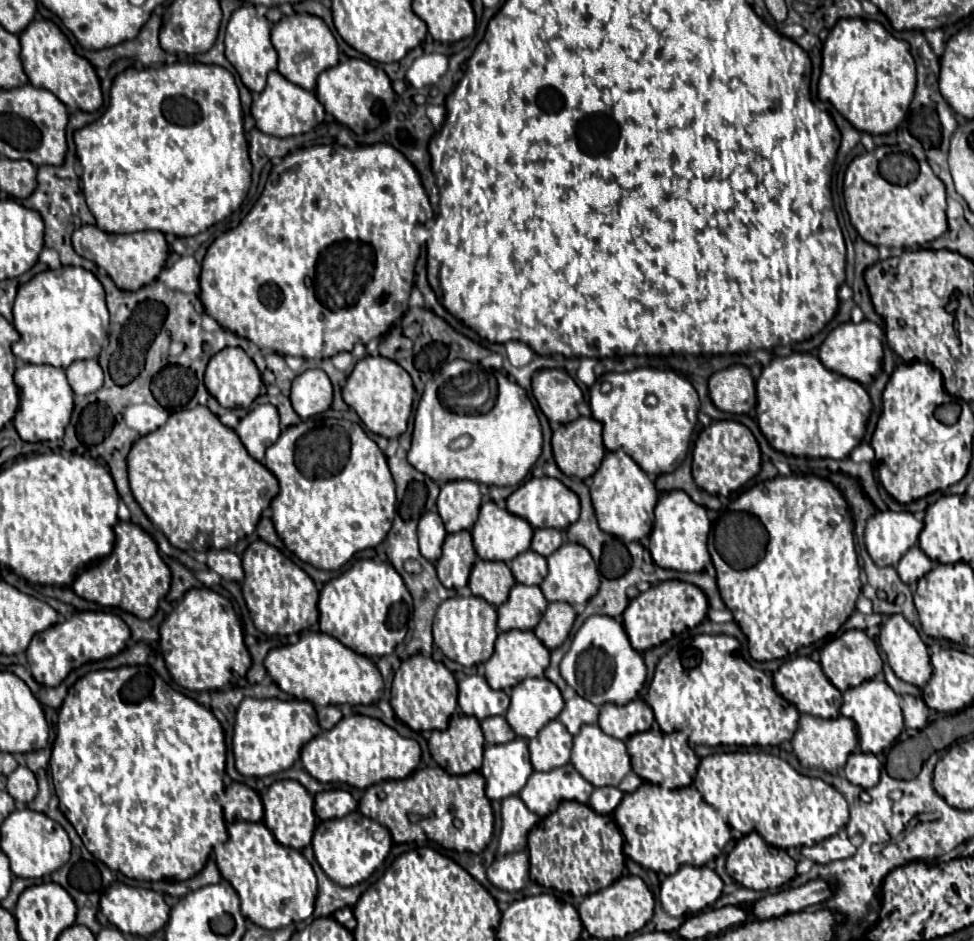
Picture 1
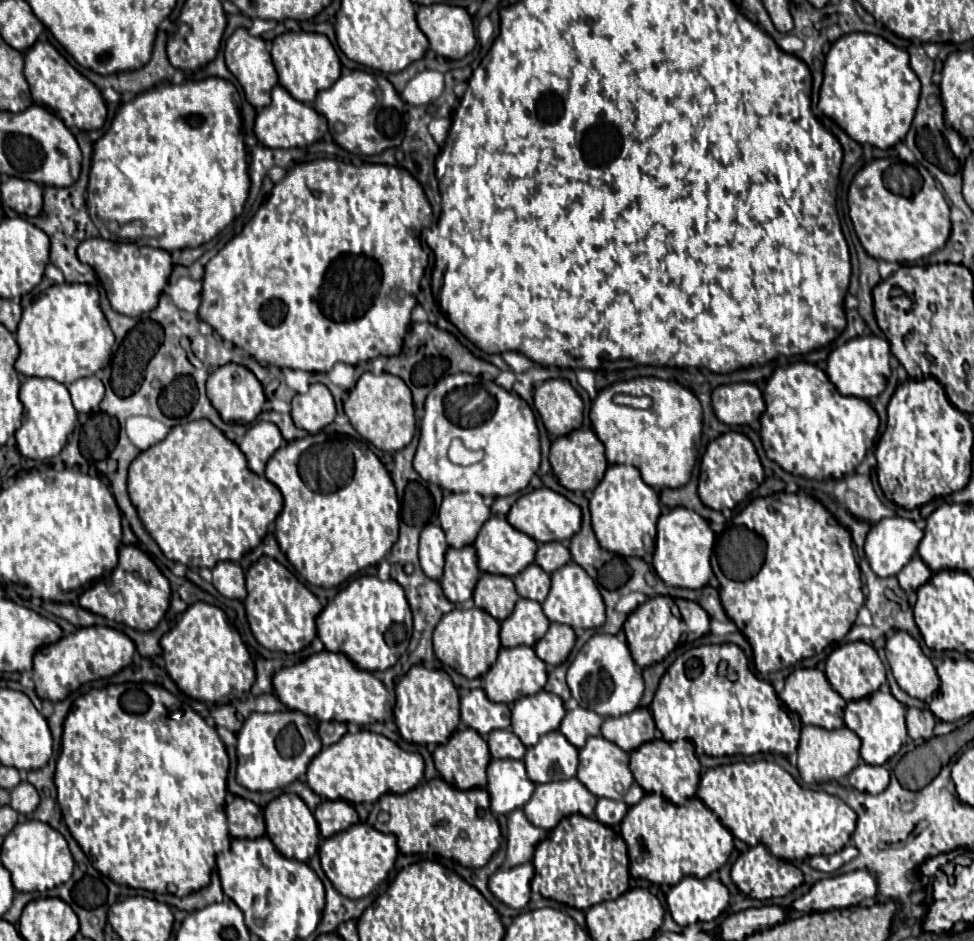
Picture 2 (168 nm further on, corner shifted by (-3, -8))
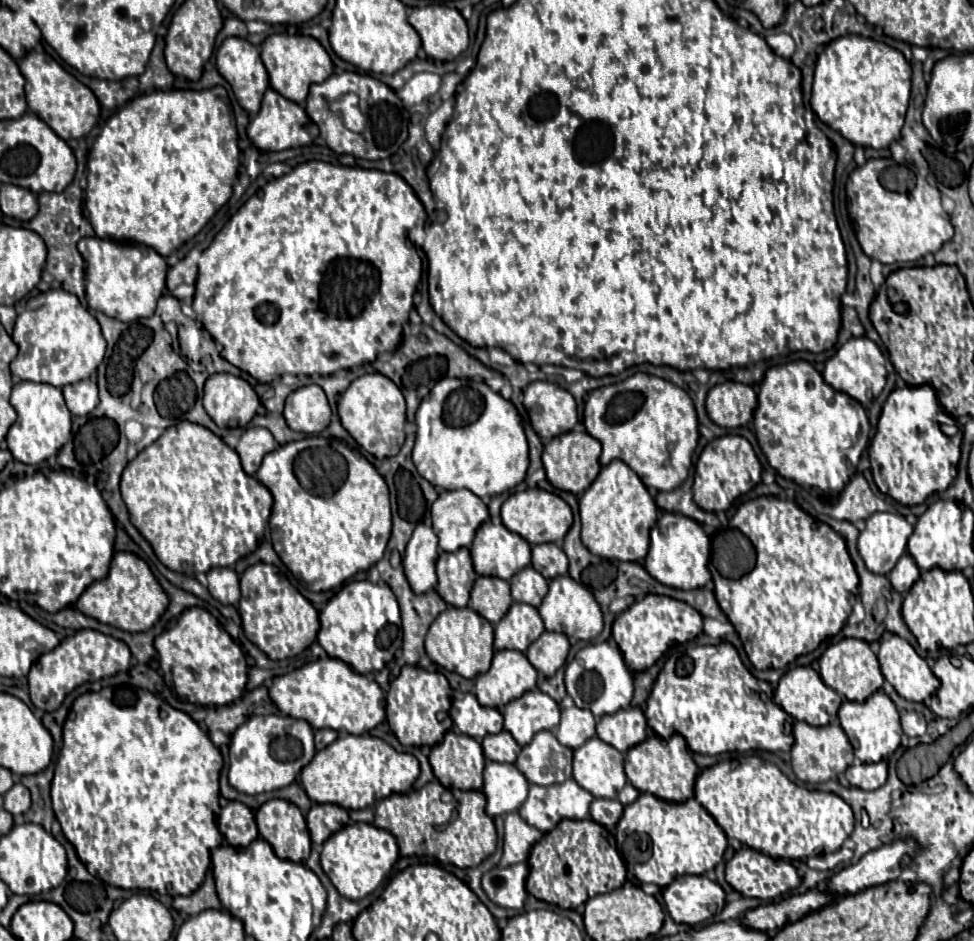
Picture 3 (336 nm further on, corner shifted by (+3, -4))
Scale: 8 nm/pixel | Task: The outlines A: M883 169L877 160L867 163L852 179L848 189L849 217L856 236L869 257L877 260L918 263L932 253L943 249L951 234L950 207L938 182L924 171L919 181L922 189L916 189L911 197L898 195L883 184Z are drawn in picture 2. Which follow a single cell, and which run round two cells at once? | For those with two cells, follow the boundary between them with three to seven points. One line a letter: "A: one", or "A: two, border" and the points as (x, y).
A: one

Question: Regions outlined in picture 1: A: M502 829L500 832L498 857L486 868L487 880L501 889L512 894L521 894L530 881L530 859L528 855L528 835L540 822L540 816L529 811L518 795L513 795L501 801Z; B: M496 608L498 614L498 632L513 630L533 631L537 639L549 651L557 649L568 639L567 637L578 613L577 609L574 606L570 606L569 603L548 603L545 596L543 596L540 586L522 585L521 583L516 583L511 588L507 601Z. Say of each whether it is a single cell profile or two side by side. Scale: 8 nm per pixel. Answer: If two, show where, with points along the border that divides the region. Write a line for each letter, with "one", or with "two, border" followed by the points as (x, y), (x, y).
A: two, border (526, 851), (516, 851), (499, 856)
B: two, border (548, 603), (541, 618), (532, 630)

